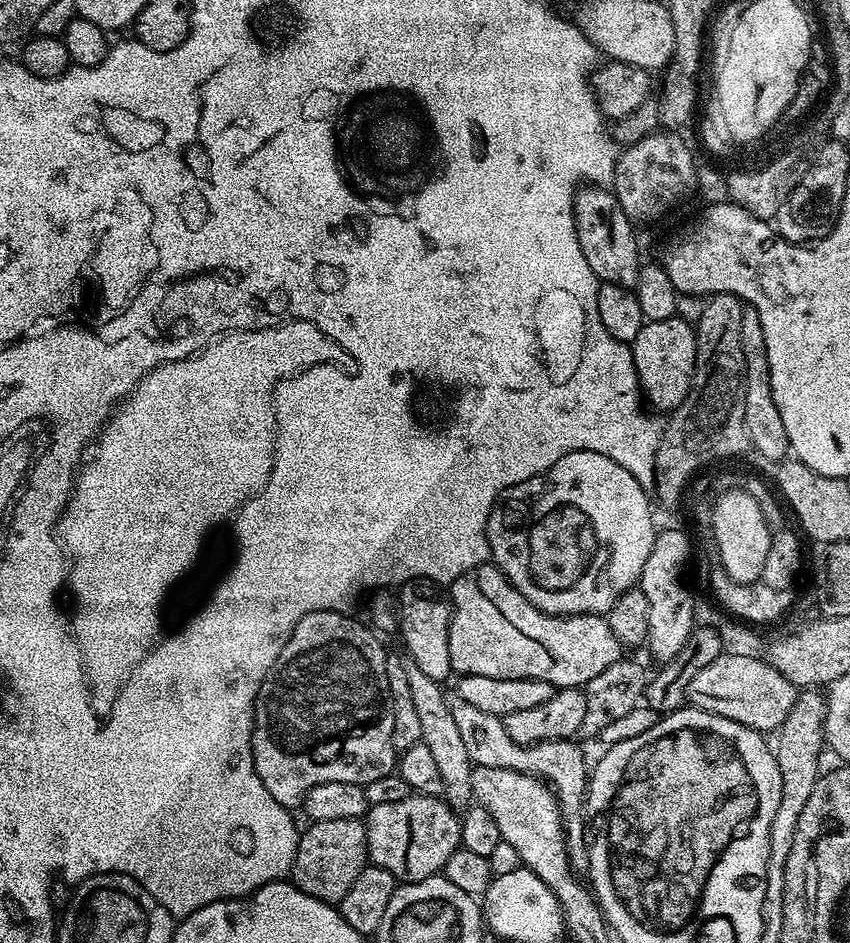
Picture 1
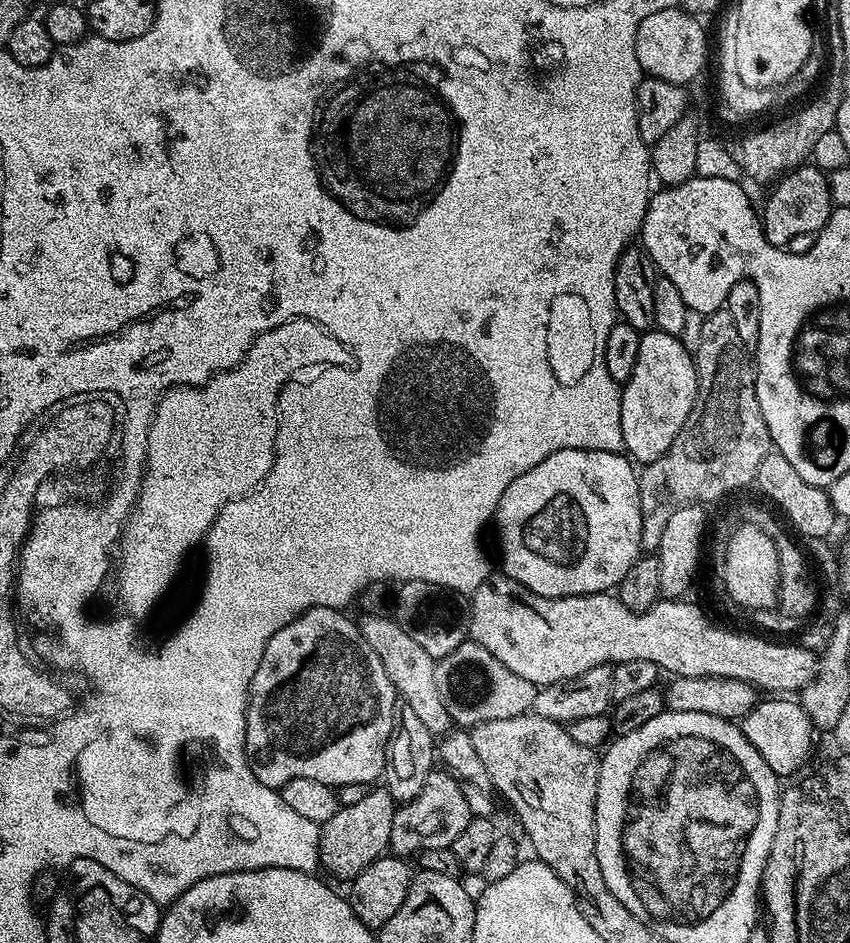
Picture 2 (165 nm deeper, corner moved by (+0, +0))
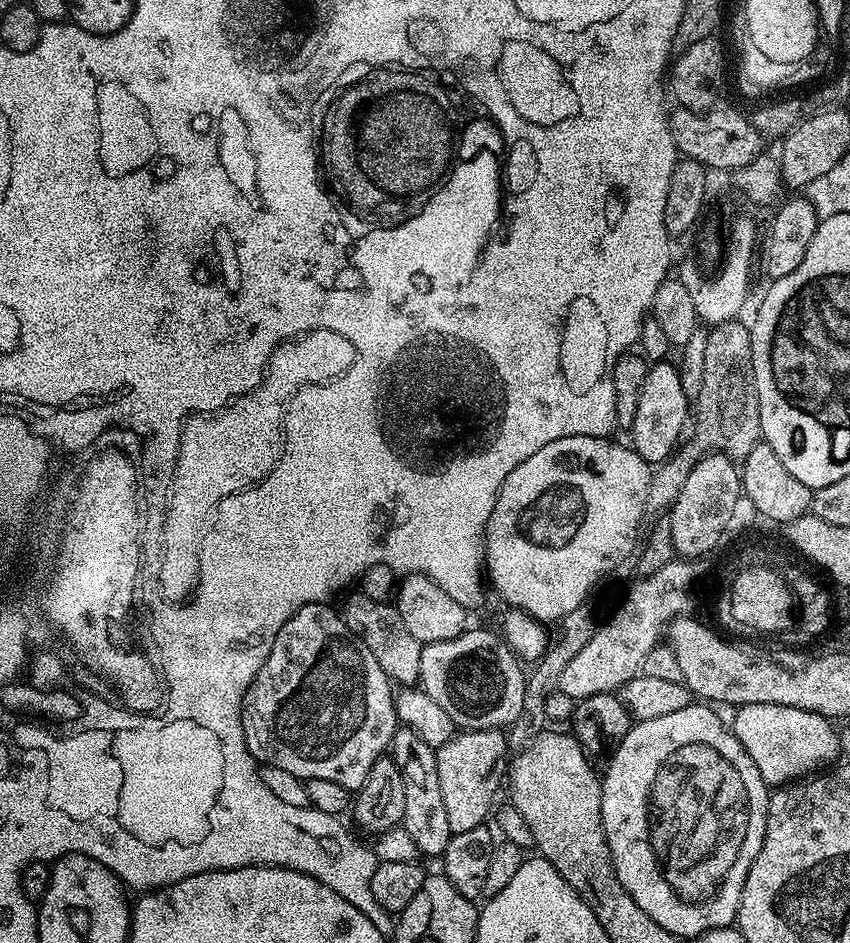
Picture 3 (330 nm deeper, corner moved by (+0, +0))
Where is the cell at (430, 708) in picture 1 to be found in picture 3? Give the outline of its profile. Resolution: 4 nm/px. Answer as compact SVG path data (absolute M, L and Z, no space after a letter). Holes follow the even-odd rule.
M352 591L343 597L343 599L345 598L344 608L342 607L344 624L355 636L359 636L363 640L364 645L368 647L370 654L374 654L378 666L382 666L382 670L389 680L400 686L415 685L420 678L422 646L418 642L418 638L414 638L414 634L410 634L410 630L406 630L406 625L402 622L402 614L398 614L395 603L366 598L364 592Z

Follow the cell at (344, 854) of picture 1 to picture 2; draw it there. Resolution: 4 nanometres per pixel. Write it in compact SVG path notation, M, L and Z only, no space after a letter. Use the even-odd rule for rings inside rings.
M383 787L371 789L365 798L352 806L341 805L334 816L320 827L319 856L323 871L348 882L370 862L385 855L397 807L392 795Z

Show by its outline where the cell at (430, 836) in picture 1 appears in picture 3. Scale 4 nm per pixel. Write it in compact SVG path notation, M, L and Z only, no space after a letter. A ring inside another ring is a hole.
M498 728L457 731L442 747L436 749L442 806L446 806L446 818L450 820L452 833L474 830L474 826L487 821L487 816L489 819L494 808L492 799L495 798L496 791L502 788L502 765L509 752L505 733Z

